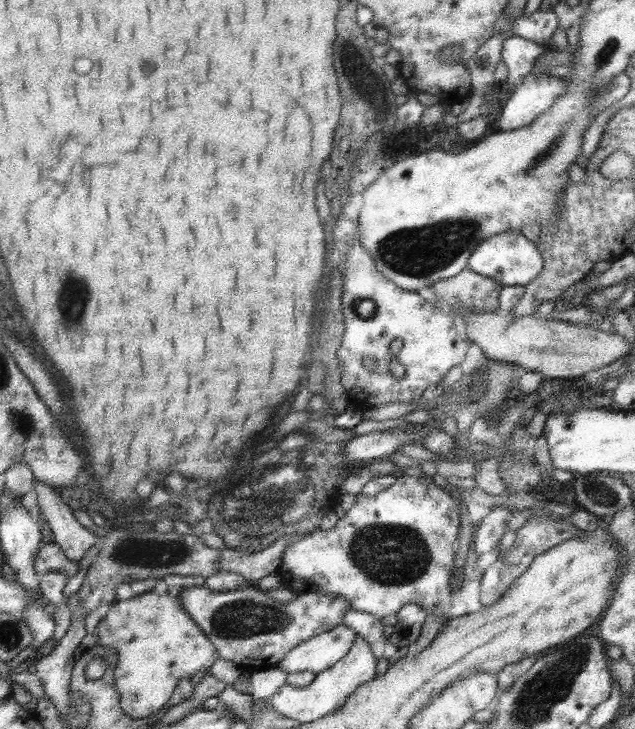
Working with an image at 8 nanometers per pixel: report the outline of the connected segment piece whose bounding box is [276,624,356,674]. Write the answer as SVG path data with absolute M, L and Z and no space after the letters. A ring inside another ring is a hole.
M343 624L332 627L331 630L316 634L288 650L276 666L286 674L317 674L345 656L355 635L353 630Z

